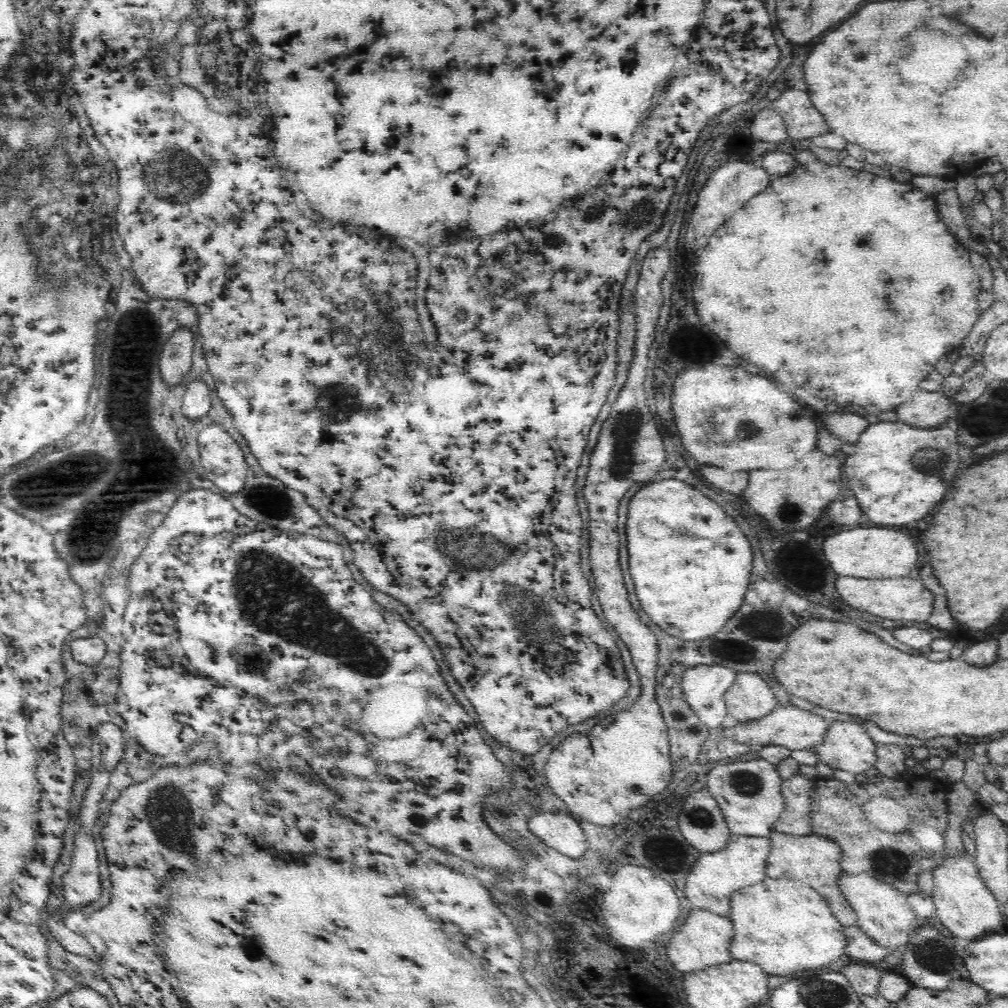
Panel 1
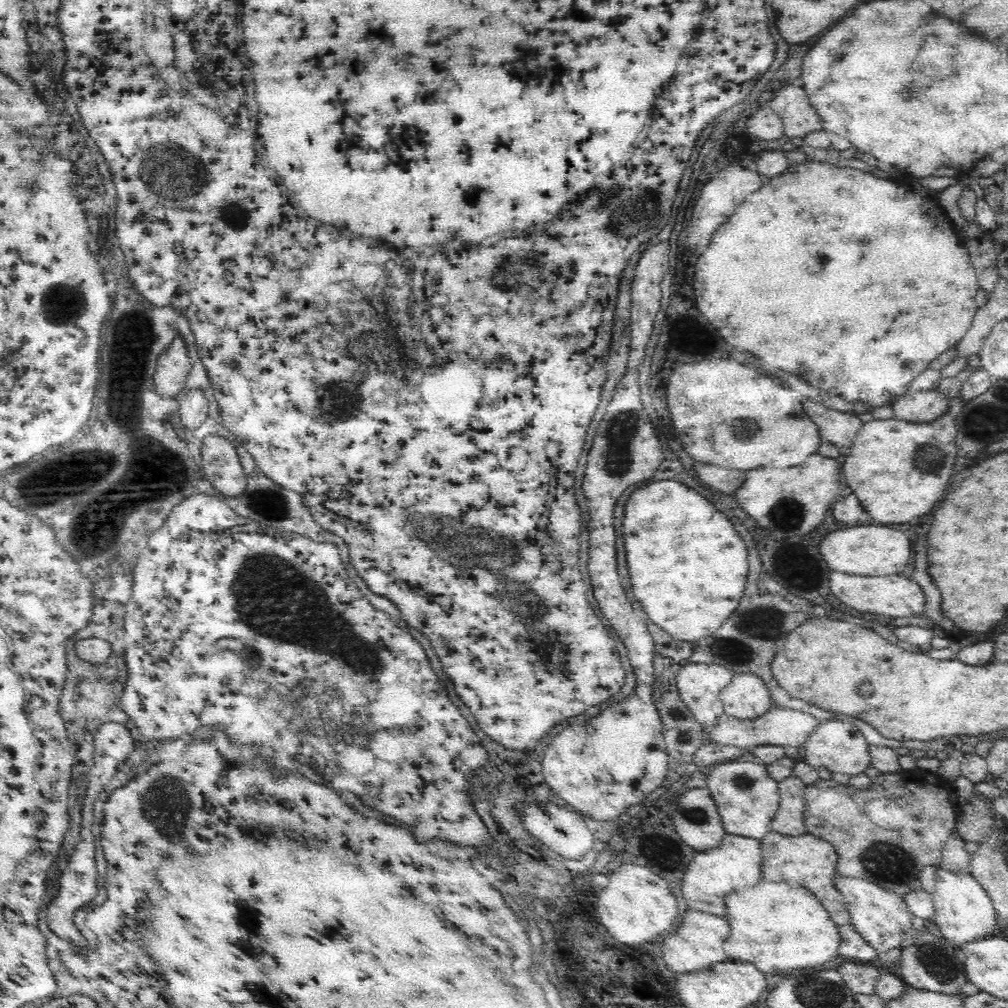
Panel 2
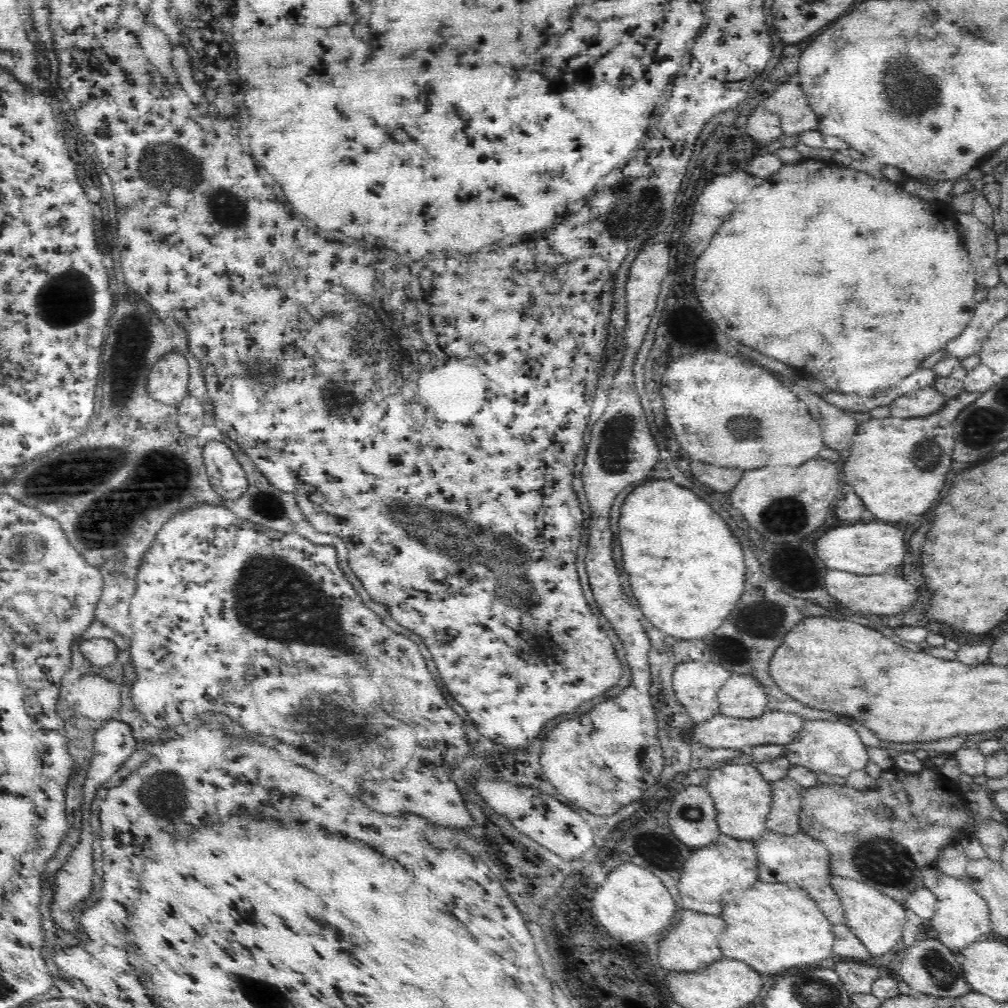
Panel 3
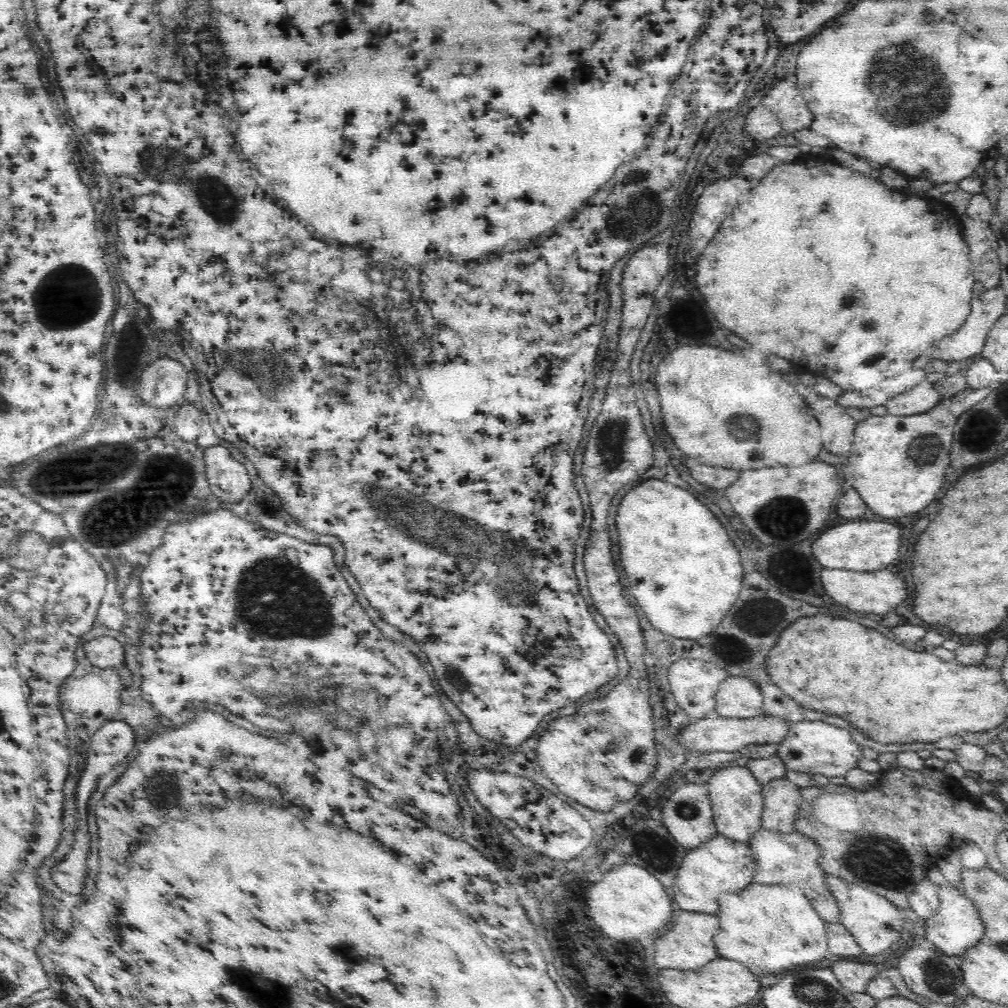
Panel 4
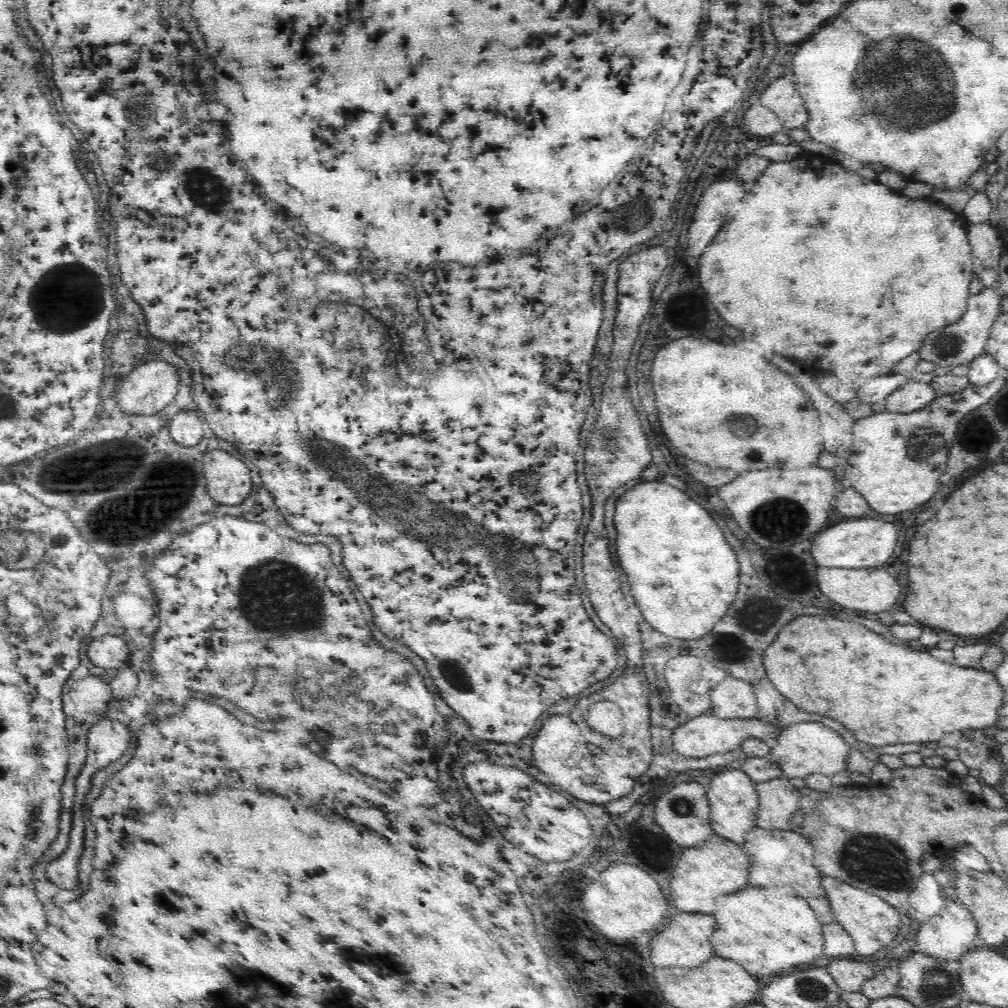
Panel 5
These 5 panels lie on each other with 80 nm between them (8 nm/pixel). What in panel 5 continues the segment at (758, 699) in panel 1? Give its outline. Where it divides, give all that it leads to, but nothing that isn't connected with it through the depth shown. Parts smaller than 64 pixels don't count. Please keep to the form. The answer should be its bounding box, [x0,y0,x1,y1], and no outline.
[711,675,757,720]

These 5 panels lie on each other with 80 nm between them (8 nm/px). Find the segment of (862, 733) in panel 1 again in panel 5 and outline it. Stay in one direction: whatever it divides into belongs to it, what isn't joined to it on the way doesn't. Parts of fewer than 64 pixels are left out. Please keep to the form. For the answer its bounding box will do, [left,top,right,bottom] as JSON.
[769,722,849,780]

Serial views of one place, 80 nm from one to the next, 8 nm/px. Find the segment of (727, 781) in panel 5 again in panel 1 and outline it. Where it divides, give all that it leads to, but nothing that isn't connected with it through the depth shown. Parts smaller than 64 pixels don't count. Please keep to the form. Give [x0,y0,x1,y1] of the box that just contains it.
[707,759,783,837]

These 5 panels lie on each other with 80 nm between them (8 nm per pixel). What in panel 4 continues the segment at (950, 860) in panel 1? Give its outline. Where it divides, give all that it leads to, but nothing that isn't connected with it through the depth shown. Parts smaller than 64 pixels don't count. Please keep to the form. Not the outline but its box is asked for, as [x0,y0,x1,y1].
[924,883,984,957]

